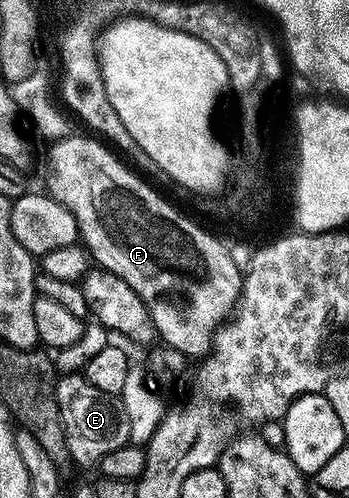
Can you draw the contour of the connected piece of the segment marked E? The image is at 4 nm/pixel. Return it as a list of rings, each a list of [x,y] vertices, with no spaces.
[[[81,374],[60,375],[54,381],[54,386],[61,422],[64,423],[65,442],[78,467],[94,469],[103,461],[105,454],[113,454],[113,450],[130,441],[129,418],[119,396],[110,396],[105,394],[105,390],[97,390],[97,386],[93,386]]]

